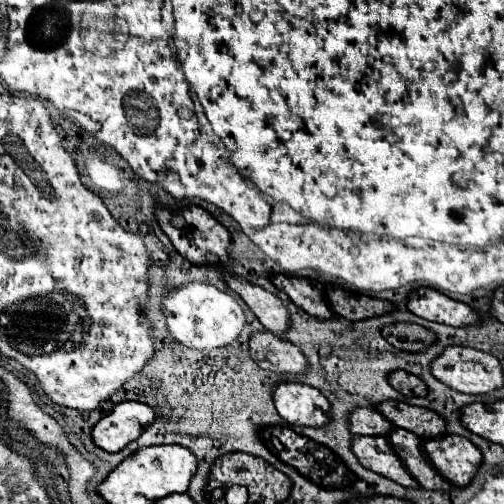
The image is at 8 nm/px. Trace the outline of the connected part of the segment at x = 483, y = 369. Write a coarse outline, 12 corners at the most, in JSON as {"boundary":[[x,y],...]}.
{"boundary":[[467,346],[445,348],[431,374],[463,394],[503,386],[499,360]]}

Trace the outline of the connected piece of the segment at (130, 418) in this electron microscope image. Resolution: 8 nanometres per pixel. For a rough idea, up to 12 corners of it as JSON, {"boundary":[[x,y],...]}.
{"boundary":[[121,402],[91,430],[95,446],[119,452],[155,420],[153,408]]}

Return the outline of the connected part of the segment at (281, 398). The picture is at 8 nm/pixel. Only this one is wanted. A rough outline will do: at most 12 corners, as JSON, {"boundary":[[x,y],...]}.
{"boundary":[[275,384],[291,426],[323,426],[329,400],[309,384]]}

